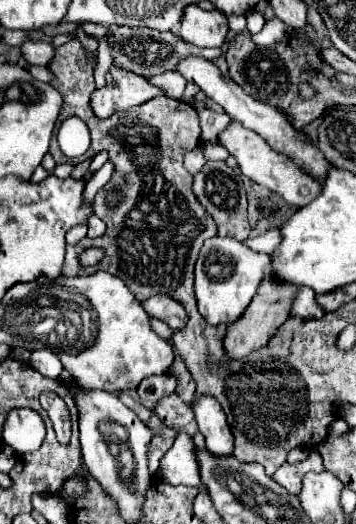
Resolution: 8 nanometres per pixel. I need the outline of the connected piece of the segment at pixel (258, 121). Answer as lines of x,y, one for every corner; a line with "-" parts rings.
186,56
186,60
180,60
178,62
178,68
174,68
178,74
182,74
188,82
194,82
212,102
216,102
226,114
230,114
232,120
238,120
240,124
244,124
246,128
254,130
254,132
260,132
260,136
276,150
276,152
282,152
286,154
288,158
292,158
292,162
304,170
308,176
314,176
314,180
318,180
320,184
324,184
326,180
326,174
328,174
328,168
330,168
330,162
324,158
324,154
312,144
308,142
304,136
298,134
298,130
294,130
286,116
282,116
278,110
274,110
272,106
268,108
266,104
260,104
258,100
250,98
242,88
238,88
238,84
234,84
234,80
230,80
228,76
222,76
220,78
220,70
218,66
212,62
212,60
206,60
202,56

